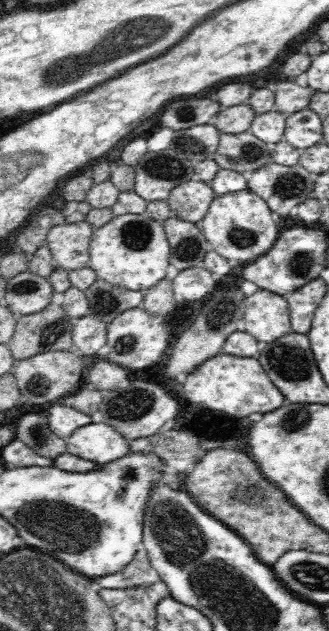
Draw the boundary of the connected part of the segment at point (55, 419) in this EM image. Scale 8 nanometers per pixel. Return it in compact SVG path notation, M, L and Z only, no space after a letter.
M51 404L44 412L48 414L52 431L62 438L70 437L79 429L93 424L89 414L74 410L68 405Z

